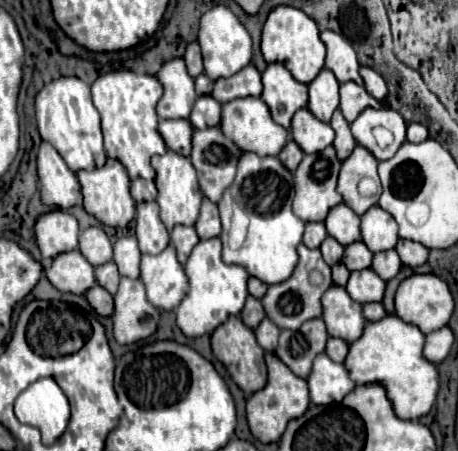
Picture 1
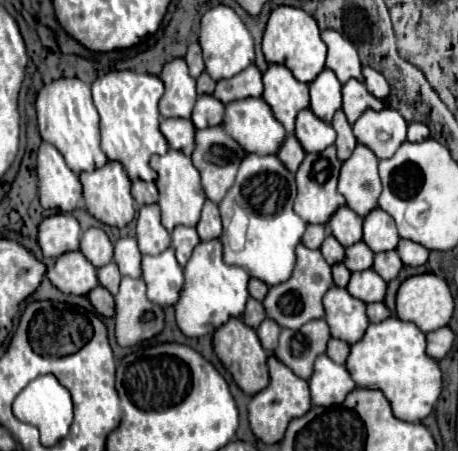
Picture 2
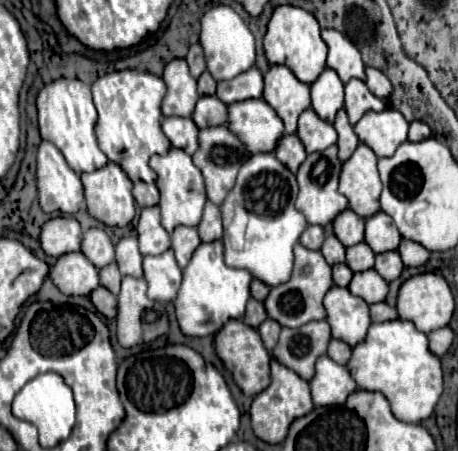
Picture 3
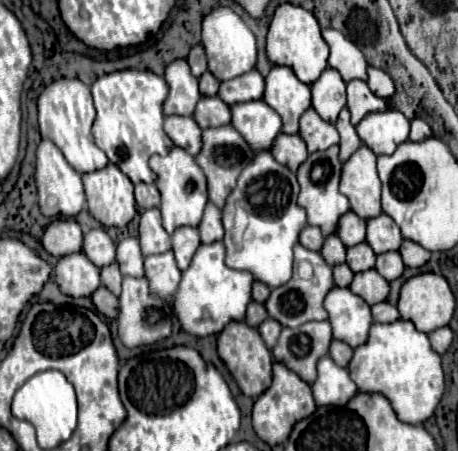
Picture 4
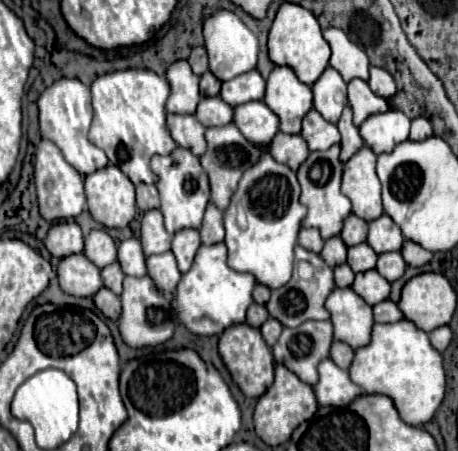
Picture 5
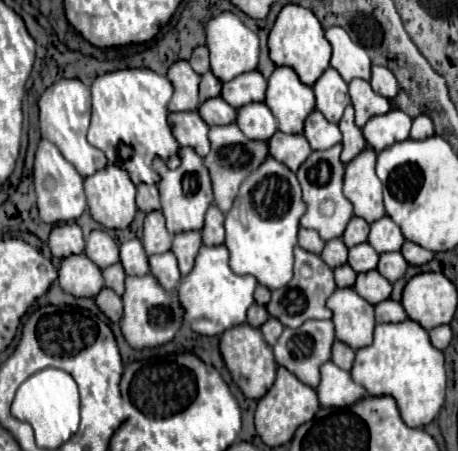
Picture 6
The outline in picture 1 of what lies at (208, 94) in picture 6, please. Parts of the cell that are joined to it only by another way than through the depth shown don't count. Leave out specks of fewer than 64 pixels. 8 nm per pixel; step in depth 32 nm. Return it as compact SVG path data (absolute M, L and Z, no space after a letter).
M200 74L200 76L196 78L196 94L198 94L198 96L210 94L212 88L214 88L214 82L212 82L206 74Z

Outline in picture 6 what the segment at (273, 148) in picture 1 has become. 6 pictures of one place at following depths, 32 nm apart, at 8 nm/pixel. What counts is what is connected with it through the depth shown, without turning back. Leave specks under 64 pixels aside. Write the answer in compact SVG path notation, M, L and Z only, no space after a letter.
M264 102L240 108L236 124L252 140L270 140L272 134L278 130L278 122Z

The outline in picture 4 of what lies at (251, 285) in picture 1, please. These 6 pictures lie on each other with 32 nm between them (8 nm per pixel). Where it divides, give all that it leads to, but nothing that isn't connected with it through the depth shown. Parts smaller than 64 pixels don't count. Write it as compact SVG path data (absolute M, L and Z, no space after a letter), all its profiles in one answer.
M254 282L254 286L252 286L252 298L256 302L264 304L268 300L268 296L270 296L270 288L266 284L262 284L262 282Z

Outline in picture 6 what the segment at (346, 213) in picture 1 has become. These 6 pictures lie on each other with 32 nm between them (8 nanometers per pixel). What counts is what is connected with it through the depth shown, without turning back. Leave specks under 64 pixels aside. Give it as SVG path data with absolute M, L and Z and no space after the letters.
M354 216L350 222L348 222L348 228L344 230L342 234L342 240L348 248L352 246L358 246L362 242L368 240L368 232L370 232L370 224L364 220L364 218L358 218Z

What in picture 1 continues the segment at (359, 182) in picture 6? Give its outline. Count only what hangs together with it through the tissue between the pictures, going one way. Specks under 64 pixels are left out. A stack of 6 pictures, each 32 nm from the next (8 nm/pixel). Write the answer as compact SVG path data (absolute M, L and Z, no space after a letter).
M360 144L354 148L352 156L348 156L348 160L342 162L340 176L338 176L338 192L342 194L344 204L352 208L358 216L362 216L368 208L378 204L378 194L362 196L358 192L358 182L362 178L378 180L376 168L378 168L378 160L372 156L370 150L366 150Z

